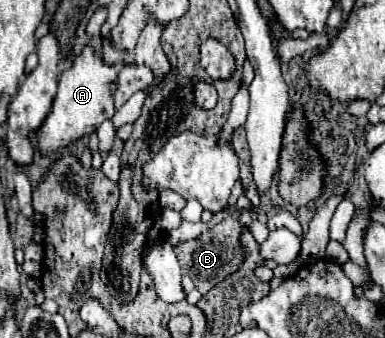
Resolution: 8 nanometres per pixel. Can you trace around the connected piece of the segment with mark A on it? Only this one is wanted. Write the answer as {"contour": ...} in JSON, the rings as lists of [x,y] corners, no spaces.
{"contour":[[[89,46],[83,48],[83,52],[75,58],[73,66],[67,72],[63,72],[53,108],[37,132],[37,148],[43,154],[55,152],[61,146],[69,146],[73,140],[81,138],[83,134],[91,134],[103,120],[115,114],[113,92],[117,88],[119,70],[121,70],[121,64],[107,66],[101,58],[95,56],[93,48]]]}

